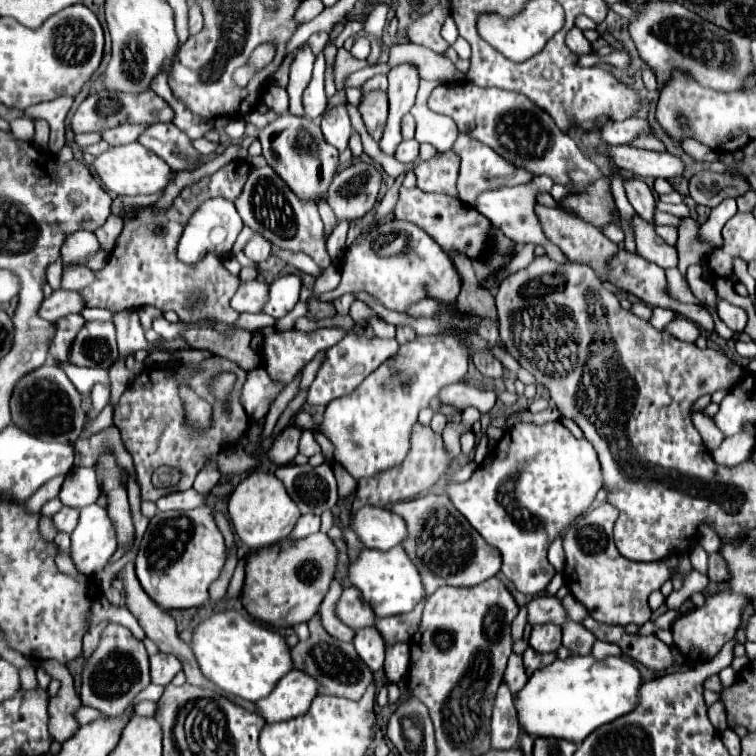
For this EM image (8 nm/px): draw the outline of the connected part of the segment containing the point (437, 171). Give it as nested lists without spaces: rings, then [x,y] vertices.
[[[448,150],[438,158],[428,162],[418,162],[414,168],[418,176],[418,188],[424,192],[442,192],[452,198],[458,198],[458,174],[460,174],[460,160],[458,156]]]

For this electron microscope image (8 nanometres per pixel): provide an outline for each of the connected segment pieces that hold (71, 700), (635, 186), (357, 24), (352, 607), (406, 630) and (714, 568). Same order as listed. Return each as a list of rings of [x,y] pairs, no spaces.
[[[52,660],[52,672],[58,672],[58,677],[61,677],[64,683],[61,684],[58,695],[50,698],[48,729],[60,744],[73,736],[80,727],[74,718],[74,712],[82,702],[75,691],[73,677],[68,671],[67,666]]]
[[[630,178],[626,182],[626,194],[628,194],[628,200],[634,206],[636,214],[654,226],[654,214],[656,214],[654,190],[644,180]]]
[[[350,20],[345,26],[344,30],[340,33],[340,36],[334,40],[336,48],[343,47],[344,42],[351,36],[357,34],[364,28],[364,24],[358,20]]]
[[[350,586],[342,592],[338,604],[336,604],[336,616],[350,626],[352,630],[360,630],[360,628],[370,628],[374,626],[376,614],[370,608],[370,604],[366,604],[358,592],[358,588]]]
[[[422,604],[414,608],[414,612],[408,612],[406,616],[390,616],[390,618],[378,618],[376,630],[380,632],[386,648],[394,646],[398,642],[408,642],[412,632],[416,632],[422,616]]]
[[[718,552],[710,554],[710,560],[708,560],[708,578],[714,580],[714,582],[726,582],[726,564],[724,560],[718,556]]]

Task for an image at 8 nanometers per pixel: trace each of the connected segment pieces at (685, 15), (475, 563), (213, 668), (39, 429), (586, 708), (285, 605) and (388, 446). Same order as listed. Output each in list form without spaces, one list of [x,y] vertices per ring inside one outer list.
[[[652,2],[632,8],[638,10],[638,16],[630,22],[630,36],[640,58],[654,70],[658,88],[662,88],[670,78],[670,68],[686,68],[686,72],[690,72],[700,84],[724,92],[744,88],[750,80],[748,38],[726,32],[676,2]]]
[[[428,494],[412,500],[404,500],[392,506],[392,512],[402,516],[410,528],[410,540],[406,540],[406,554],[418,564],[426,594],[432,594],[440,586],[462,586],[472,588],[476,584],[494,578],[500,572],[502,556],[498,548],[486,544],[482,536],[470,526],[462,514],[450,504],[446,494]]]
[[[222,610],[202,620],[192,630],[190,650],[202,674],[212,684],[216,684],[222,692],[248,702],[266,698],[272,692],[274,684],[292,670],[286,640],[280,634],[270,632],[260,624],[244,618],[236,610]]]
[[[44,364],[42,368],[30,372],[30,376],[22,380],[22,384],[18,384],[10,400],[10,410],[12,422],[20,428],[26,428],[26,432],[38,436],[40,440],[62,440],[66,444],[74,444],[86,422],[86,414],[80,408],[78,390],[54,364]]]
[[[572,654],[566,660],[554,660],[528,678],[528,684],[518,692],[514,704],[520,726],[530,736],[558,736],[580,744],[590,732],[608,724],[640,704],[642,676],[638,668],[622,658],[608,656],[604,660]]]
[[[316,532],[302,540],[286,538],[274,546],[260,548],[258,552],[252,550],[246,564],[242,602],[254,618],[276,628],[308,622],[316,616],[318,606],[334,580],[336,560],[336,546],[324,532]]]
[[[422,336],[404,346],[398,354],[384,360],[350,394],[332,400],[318,424],[318,430],[334,444],[334,460],[356,480],[378,476],[404,462],[410,450],[412,428],[422,408],[448,384],[462,382],[468,372],[468,356],[450,336]]]

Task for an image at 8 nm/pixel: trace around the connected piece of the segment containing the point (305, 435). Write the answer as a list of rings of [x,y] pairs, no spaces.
[[[304,430],[304,432],[302,432],[298,450],[300,450],[300,454],[304,454],[304,456],[308,456],[308,458],[320,452],[320,446],[314,442],[314,436],[312,436],[312,432],[310,432],[310,430]]]

